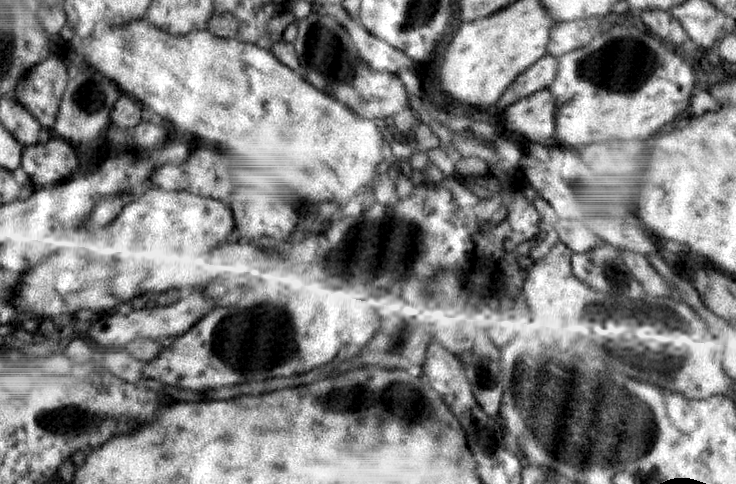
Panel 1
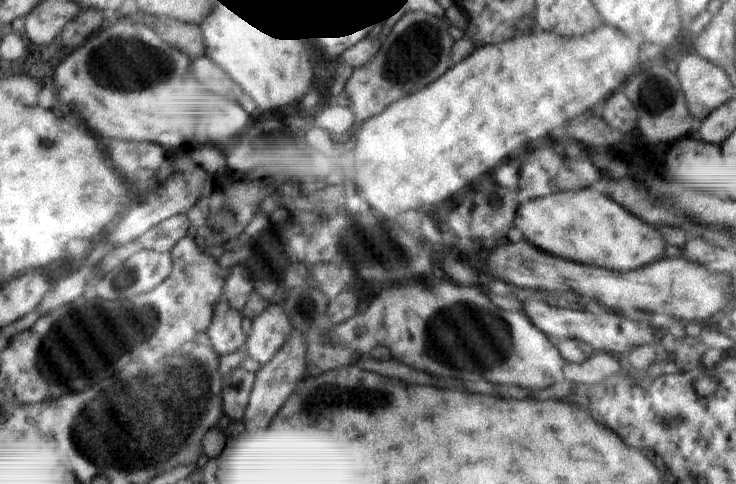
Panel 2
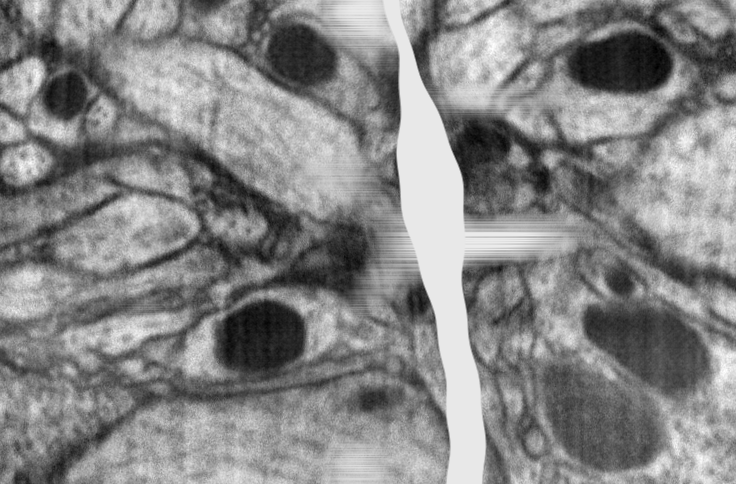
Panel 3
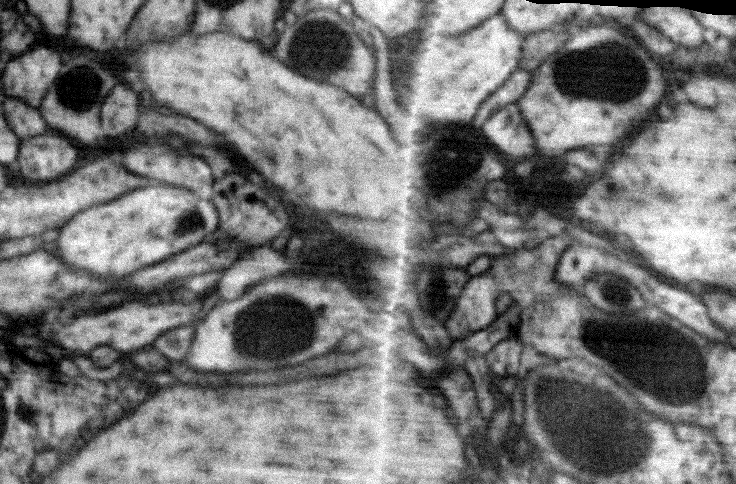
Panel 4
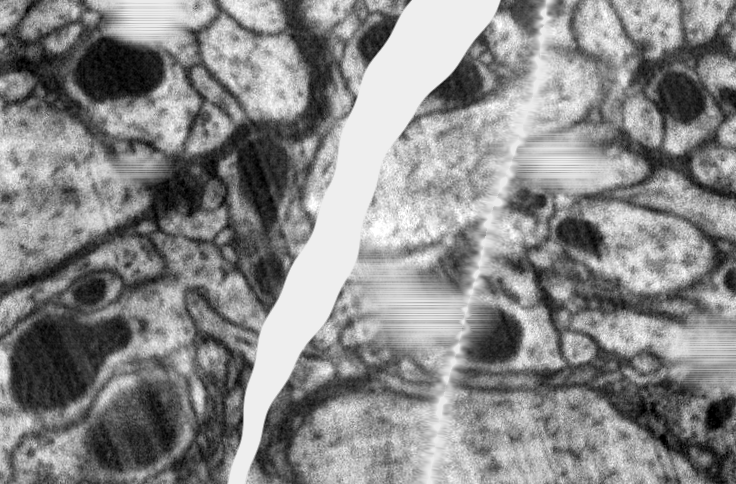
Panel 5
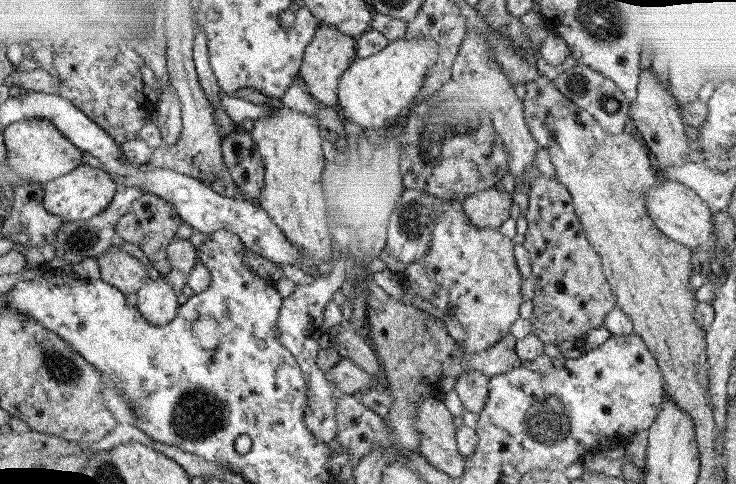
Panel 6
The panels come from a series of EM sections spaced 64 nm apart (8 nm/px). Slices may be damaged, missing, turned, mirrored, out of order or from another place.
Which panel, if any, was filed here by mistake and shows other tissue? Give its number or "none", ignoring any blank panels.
6

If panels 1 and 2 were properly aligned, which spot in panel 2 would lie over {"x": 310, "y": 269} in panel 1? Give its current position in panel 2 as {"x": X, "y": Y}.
{"x": 434, "y": 264}

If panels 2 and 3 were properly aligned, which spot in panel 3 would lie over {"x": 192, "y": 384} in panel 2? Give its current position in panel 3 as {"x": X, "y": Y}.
{"x": 552, "y": 383}

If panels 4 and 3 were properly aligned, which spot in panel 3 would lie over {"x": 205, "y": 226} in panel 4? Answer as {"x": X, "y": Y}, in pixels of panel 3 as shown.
{"x": 189, "y": 234}

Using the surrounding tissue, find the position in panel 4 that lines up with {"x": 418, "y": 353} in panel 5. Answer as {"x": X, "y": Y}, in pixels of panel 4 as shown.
{"x": 340, "y": 326}

